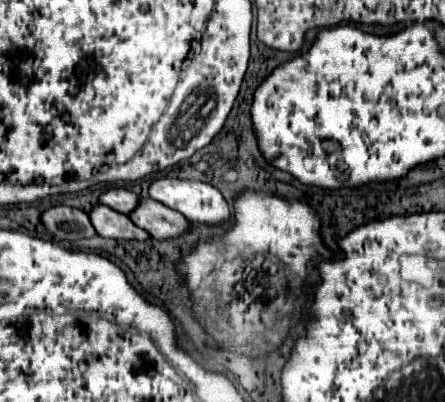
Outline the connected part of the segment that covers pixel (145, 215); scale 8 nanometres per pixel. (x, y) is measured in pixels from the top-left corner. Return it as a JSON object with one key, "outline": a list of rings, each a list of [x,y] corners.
{"outline":[[[142,198],[142,204],[130,214],[130,220],[156,240],[172,240],[190,232],[192,228],[182,214],[150,198]]]}

